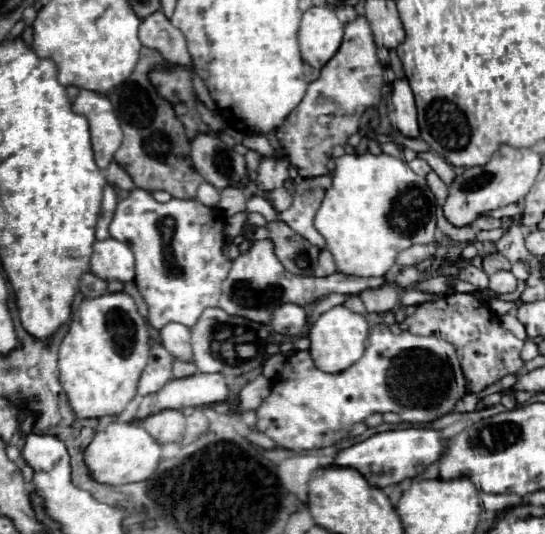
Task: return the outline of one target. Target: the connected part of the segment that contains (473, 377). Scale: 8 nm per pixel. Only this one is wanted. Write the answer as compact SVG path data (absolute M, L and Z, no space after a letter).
M440 295L430 301L424 301L408 315L400 327L414 335L432 335L446 339L458 351L462 373L466 377L468 393L480 393L484 387L500 381L506 375L516 375L524 367L520 351L524 341L500 325L500 319L488 309L488 305L474 295Z

